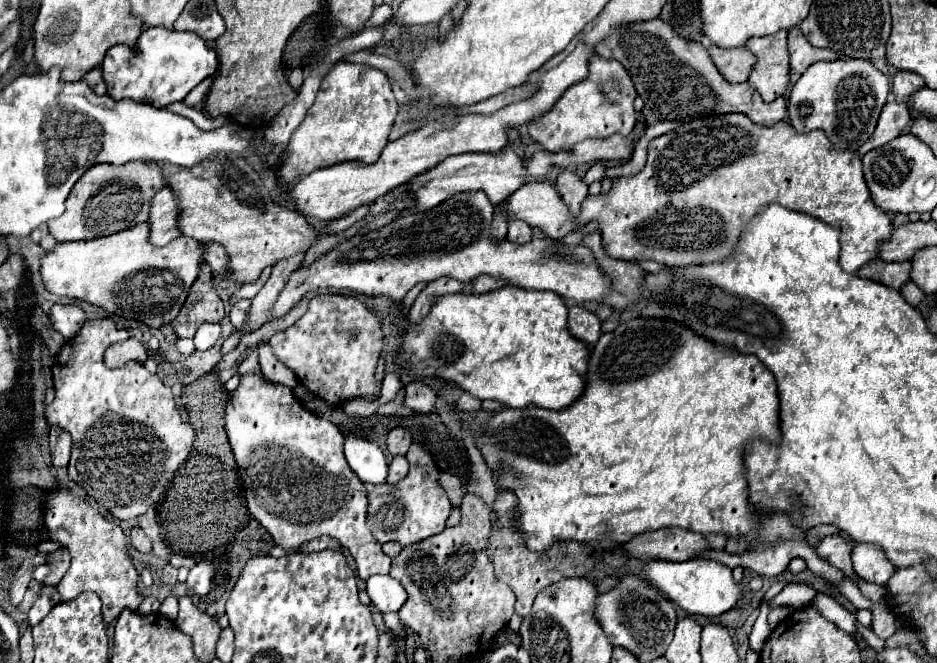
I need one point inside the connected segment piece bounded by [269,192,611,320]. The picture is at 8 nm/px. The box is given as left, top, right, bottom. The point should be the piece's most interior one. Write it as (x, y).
(453, 239)

